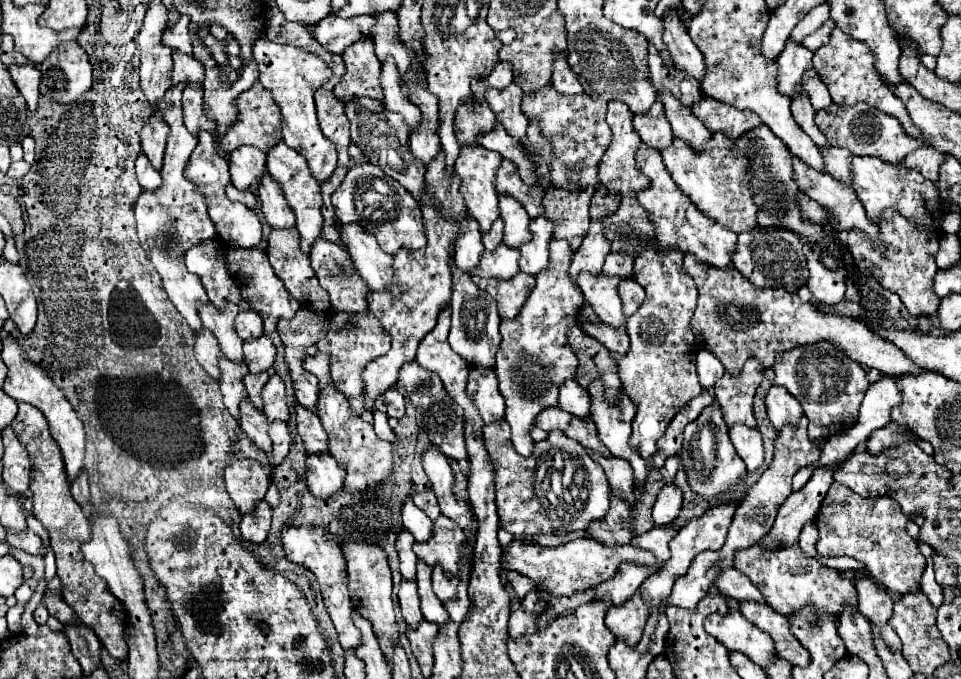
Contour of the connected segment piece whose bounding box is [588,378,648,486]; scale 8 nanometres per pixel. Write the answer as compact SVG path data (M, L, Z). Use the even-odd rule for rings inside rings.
M596 378L590 384L588 392L592 398L590 414L592 414L592 422L598 428L598 438L612 452L612 456L618 456L618 458L624 458L630 462L630 466L634 470L634 482L644 486L646 478L648 478L646 462L628 444L630 432L632 432L632 420L634 420L634 404L624 394L622 402L618 406L608 406L604 402L604 386L602 386L600 378Z

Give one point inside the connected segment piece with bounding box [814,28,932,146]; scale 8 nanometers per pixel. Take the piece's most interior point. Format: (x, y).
(846, 65)

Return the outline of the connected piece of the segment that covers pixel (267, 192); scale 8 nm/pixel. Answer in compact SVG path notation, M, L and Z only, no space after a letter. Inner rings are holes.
M264 176L260 182L260 208L264 214L264 220L272 230L290 230L294 228L294 214L288 206L288 202L282 198L282 190L278 182L274 182L270 176Z

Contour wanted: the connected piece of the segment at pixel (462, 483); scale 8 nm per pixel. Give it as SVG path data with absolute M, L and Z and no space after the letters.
M452 462L452 470L454 470L454 492L458 492L458 498L466 498L466 476L460 472L458 462Z

